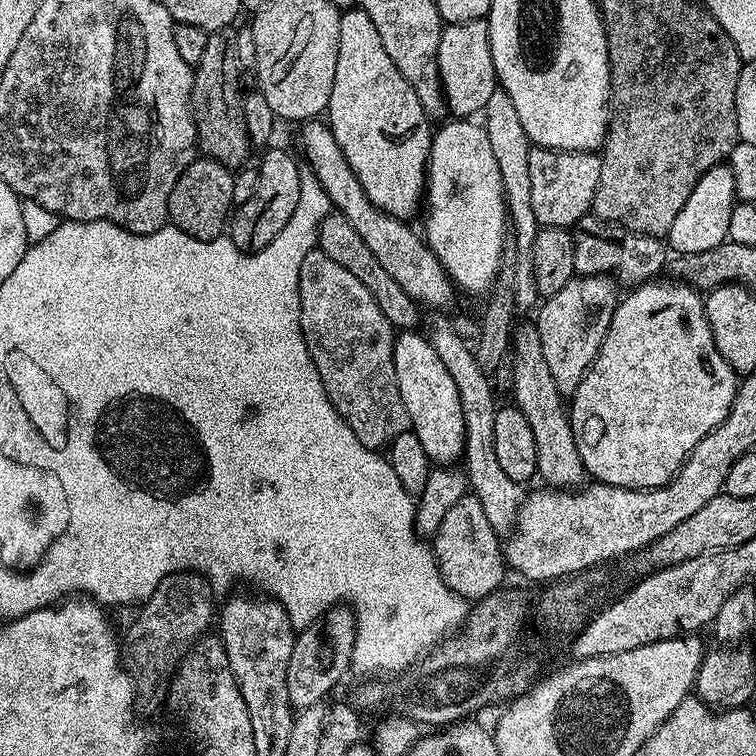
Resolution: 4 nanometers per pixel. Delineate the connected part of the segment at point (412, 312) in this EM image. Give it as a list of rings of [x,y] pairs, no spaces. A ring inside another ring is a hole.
[[[333,214],[322,221],[318,248],[319,251],[326,254],[326,258],[332,258],[334,262],[338,262],[338,266],[346,266],[346,270],[350,270],[350,274],[354,274],[354,278],[358,278],[358,282],[362,282],[362,286],[366,286],[366,290],[370,290],[370,298],[374,298],[374,302],[378,302],[378,310],[382,310],[382,314],[386,314],[386,318],[392,323],[393,328],[412,330],[417,327],[416,323],[420,320],[419,310],[421,311],[417,301],[412,300],[410,294],[406,294],[406,290],[402,290],[402,286],[398,286],[398,282],[394,282],[394,278],[390,278],[390,274],[386,274],[386,270],[382,270],[378,258],[374,258],[374,254],[367,248],[366,242],[362,242],[358,230],[354,230],[354,226],[350,226],[346,217]]]

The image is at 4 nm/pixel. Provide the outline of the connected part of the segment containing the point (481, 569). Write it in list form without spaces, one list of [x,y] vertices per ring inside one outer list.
[[[466,494],[450,508],[442,526],[436,531],[430,544],[436,557],[436,565],[450,590],[463,600],[479,602],[501,587],[506,573],[506,561],[501,537],[486,518],[486,510],[471,494]]]

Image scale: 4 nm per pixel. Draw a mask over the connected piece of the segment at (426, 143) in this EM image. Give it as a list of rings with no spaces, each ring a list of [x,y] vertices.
[[[359,6],[341,11],[340,14],[338,66],[334,70],[334,90],[330,90],[326,123],[338,146],[342,146],[342,154],[346,154],[350,170],[354,170],[358,182],[362,182],[366,198],[370,198],[374,206],[403,221],[412,218],[408,216],[416,211],[421,211],[426,196],[428,155],[432,149],[434,128],[429,116],[424,113],[422,102],[418,102],[418,94],[414,94],[414,86],[410,86],[410,82],[402,78],[398,66],[390,62],[390,54],[386,54],[370,14],[366,14],[366,10]]]

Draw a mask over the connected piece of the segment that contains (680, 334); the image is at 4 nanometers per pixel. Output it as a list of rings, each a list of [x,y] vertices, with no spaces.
[[[649,282],[642,284],[631,289],[632,292],[628,297],[621,299],[617,303],[614,310],[614,318],[610,322],[610,330],[606,330],[606,338],[600,347],[600,353],[597,354],[596,360],[588,369],[588,373],[582,378],[582,382],[578,386],[578,390],[570,398],[570,415],[572,418],[572,429],[574,430],[574,442],[578,442],[578,454],[582,454],[582,462],[584,463],[584,471],[593,481],[601,484],[613,484],[619,488],[660,488],[663,484],[669,484],[671,480],[676,477],[676,471],[680,469],[686,462],[686,458],[694,450],[694,446],[698,446],[698,442],[702,442],[702,438],[706,438],[706,434],[710,434],[716,429],[717,426],[724,421],[726,414],[730,410],[730,406],[736,397],[736,390],[738,387],[737,373],[732,371],[732,367],[726,362],[726,358],[722,358],[722,354],[718,354],[718,346],[714,346],[714,334],[710,330],[710,322],[704,313],[704,302],[701,293],[693,288],[691,284],[683,282],[675,282],[676,284],[656,284],[660,282]]]

